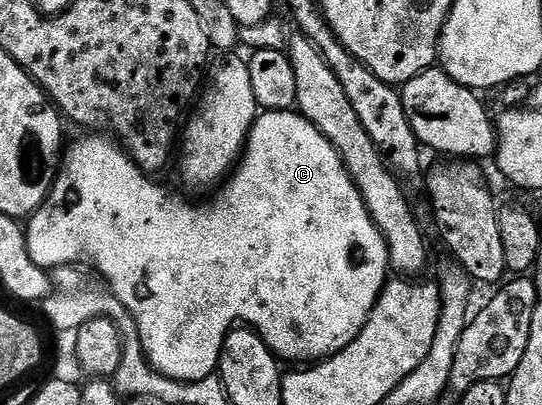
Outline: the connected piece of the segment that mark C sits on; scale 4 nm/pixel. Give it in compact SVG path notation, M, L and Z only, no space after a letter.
M296 109L266 110L258 113L235 169L210 202L188 202L181 194L169 194L168 188L152 182L149 179L152 177L136 166L132 158L112 137L102 136L97 132L90 134L93 134L90 138L81 138L70 150L68 147L64 151L52 190L46 196L44 204L28 219L25 239L29 255L31 260L35 260L37 267L46 272L58 266L90 262L102 274L100 277L113 291L113 295L125 305L127 312L135 316L145 355L149 358L149 363L163 376L180 382L198 382L207 380L207 376L217 374L224 340L238 324L256 330L278 359L290 358L291 361L297 362L293 364L324 360L331 354L337 354L343 348L347 348L347 344L351 344L353 336L361 331L361 327L367 325L369 314L375 308L391 274L388 244L368 214L364 198L351 180L339 152L330 144L327 136L323 136L323 132L319 132L319 128L315 128L315 124L311 124L311 120L307 120Z

